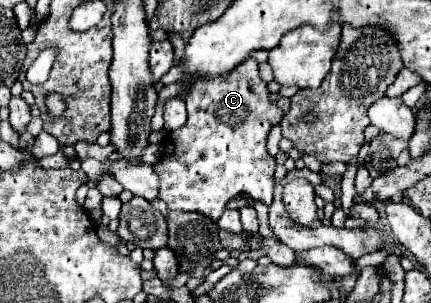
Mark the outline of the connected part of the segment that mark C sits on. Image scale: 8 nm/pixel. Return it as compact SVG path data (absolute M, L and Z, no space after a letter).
M247 59L245 63L237 65L233 71L229 71L223 77L213 77L213 79L201 79L195 81L187 95L187 123L177 129L167 133L165 137L165 149L163 155L157 163L153 163L155 173L159 175L159 199L167 203L169 211L195 211L211 221L219 221L221 213L225 211L225 205L237 197L237 195L249 195L251 199L263 199L267 205L273 203L274 192L274 172L276 161L267 153L265 139L275 127L283 111L269 101L269 91L267 85L259 77L257 61Z

